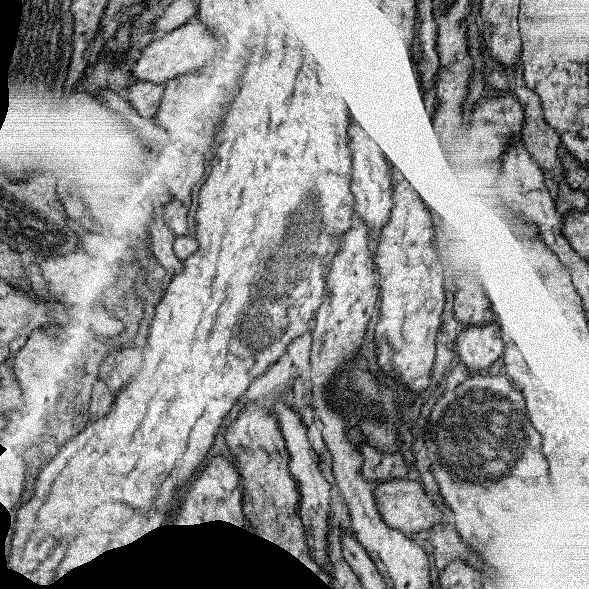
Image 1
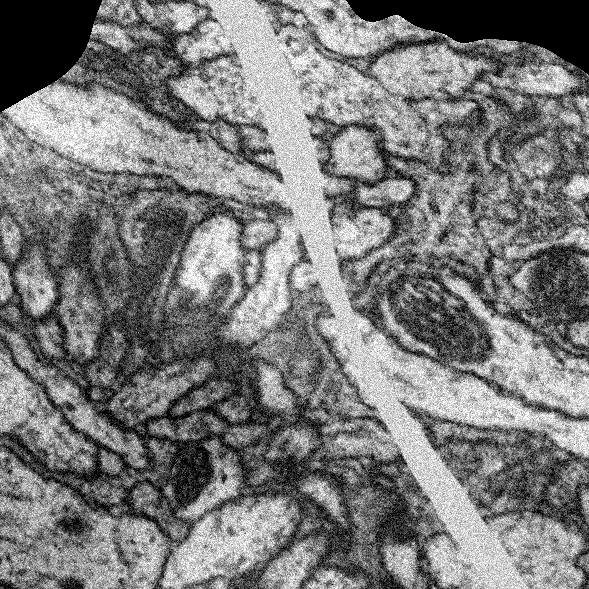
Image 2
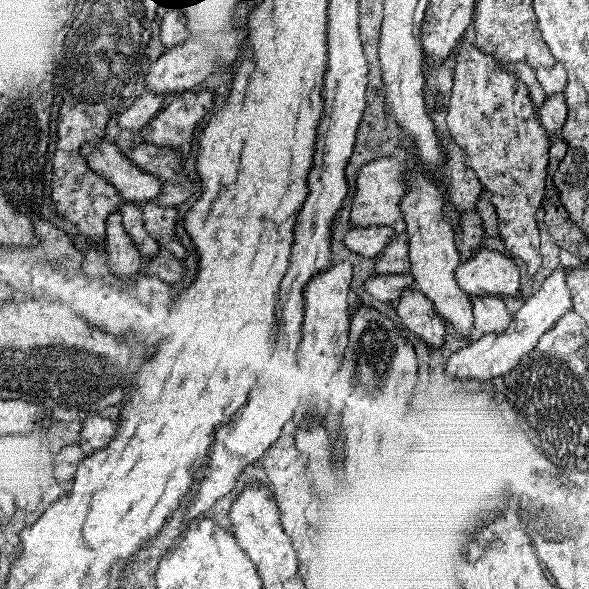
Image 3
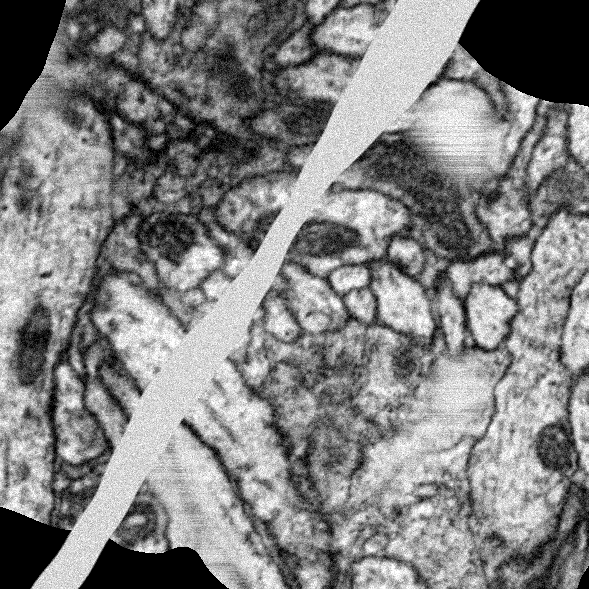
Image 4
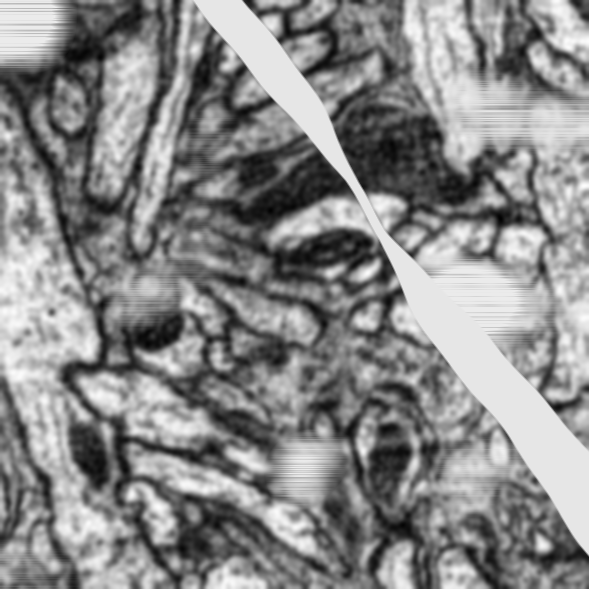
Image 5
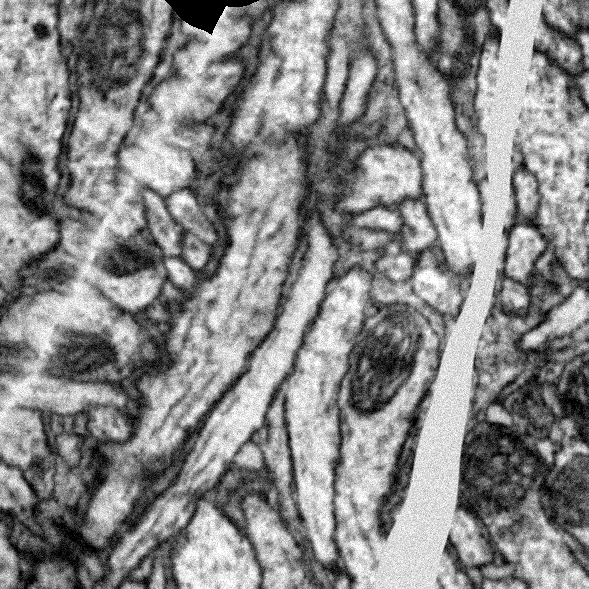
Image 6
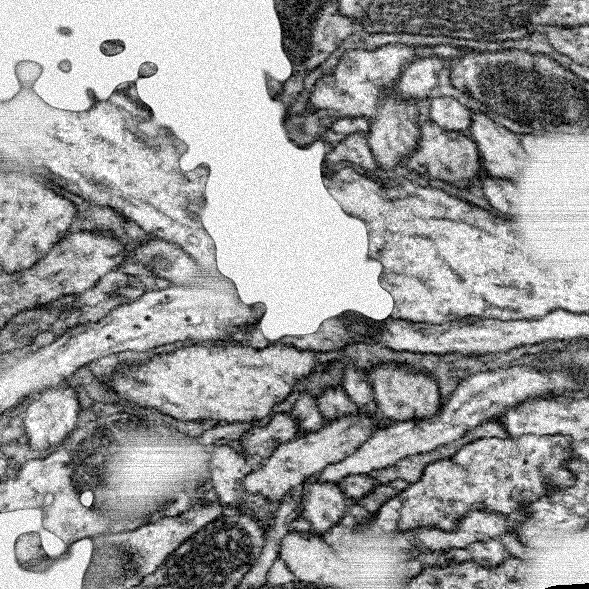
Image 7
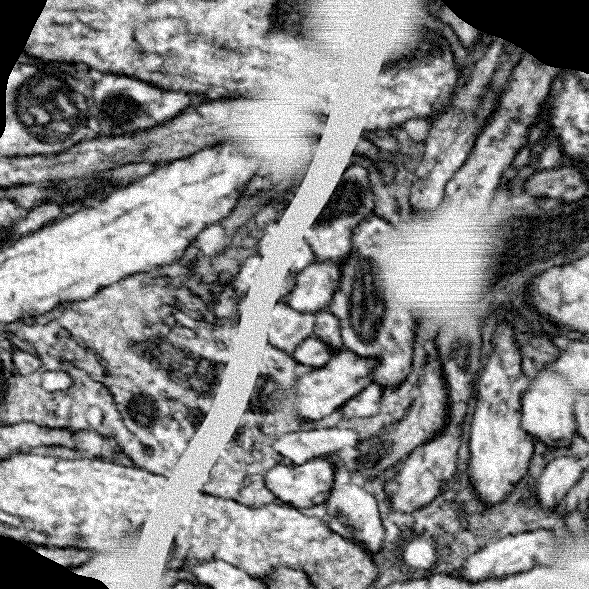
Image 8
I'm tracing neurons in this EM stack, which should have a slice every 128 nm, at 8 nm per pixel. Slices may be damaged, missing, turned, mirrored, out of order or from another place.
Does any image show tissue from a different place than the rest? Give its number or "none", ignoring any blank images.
none

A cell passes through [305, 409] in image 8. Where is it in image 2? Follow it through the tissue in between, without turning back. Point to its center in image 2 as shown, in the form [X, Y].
[352, 233]

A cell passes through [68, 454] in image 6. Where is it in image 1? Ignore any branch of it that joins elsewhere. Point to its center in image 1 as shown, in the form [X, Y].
[103, 399]

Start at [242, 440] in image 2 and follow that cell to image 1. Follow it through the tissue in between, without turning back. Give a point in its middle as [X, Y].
[183, 246]

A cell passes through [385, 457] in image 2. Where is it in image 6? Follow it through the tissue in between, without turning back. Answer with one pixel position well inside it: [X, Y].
[273, 441]

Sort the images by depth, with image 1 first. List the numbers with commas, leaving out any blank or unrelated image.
1, 7, 3, 6, 2, 5, 4, 8

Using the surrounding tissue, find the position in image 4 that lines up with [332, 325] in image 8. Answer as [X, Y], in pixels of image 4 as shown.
[327, 279]

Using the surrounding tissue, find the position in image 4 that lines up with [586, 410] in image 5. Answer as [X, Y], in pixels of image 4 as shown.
[494, 494]

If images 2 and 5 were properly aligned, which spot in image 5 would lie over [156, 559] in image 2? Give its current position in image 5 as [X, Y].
[59, 343]

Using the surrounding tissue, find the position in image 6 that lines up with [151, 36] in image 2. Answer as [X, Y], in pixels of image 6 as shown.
[549, 20]

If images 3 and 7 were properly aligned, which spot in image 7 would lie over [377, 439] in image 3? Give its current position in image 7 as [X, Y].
[157, 381]

